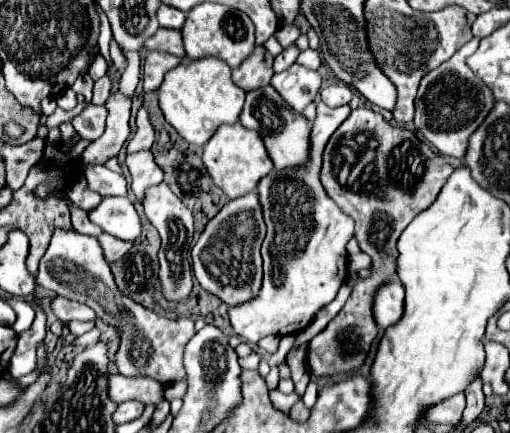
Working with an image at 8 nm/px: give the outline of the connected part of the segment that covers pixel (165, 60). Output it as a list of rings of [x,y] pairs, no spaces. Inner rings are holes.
[[[147,50],[145,58],[143,58],[143,88],[145,92],[157,90],[163,82],[165,72],[169,72],[171,68],[179,66],[183,58],[179,56],[171,56],[167,52],[159,52],[159,50]],[[147,82],[149,82],[149,90],[147,90]]]

